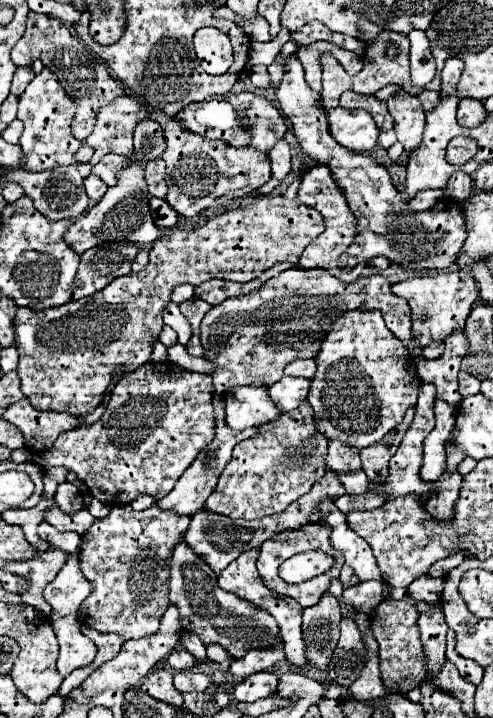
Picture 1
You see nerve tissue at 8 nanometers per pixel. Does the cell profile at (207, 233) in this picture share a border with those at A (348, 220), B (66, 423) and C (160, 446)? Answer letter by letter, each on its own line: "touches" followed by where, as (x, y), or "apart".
A: touches (318, 234)
B: touches (49, 410)
C: touches (134, 370)

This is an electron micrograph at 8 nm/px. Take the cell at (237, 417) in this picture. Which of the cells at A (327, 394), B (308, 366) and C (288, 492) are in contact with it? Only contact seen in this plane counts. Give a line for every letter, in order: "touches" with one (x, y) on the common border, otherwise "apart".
A: apart
B: apart
C: touches (271, 420)

